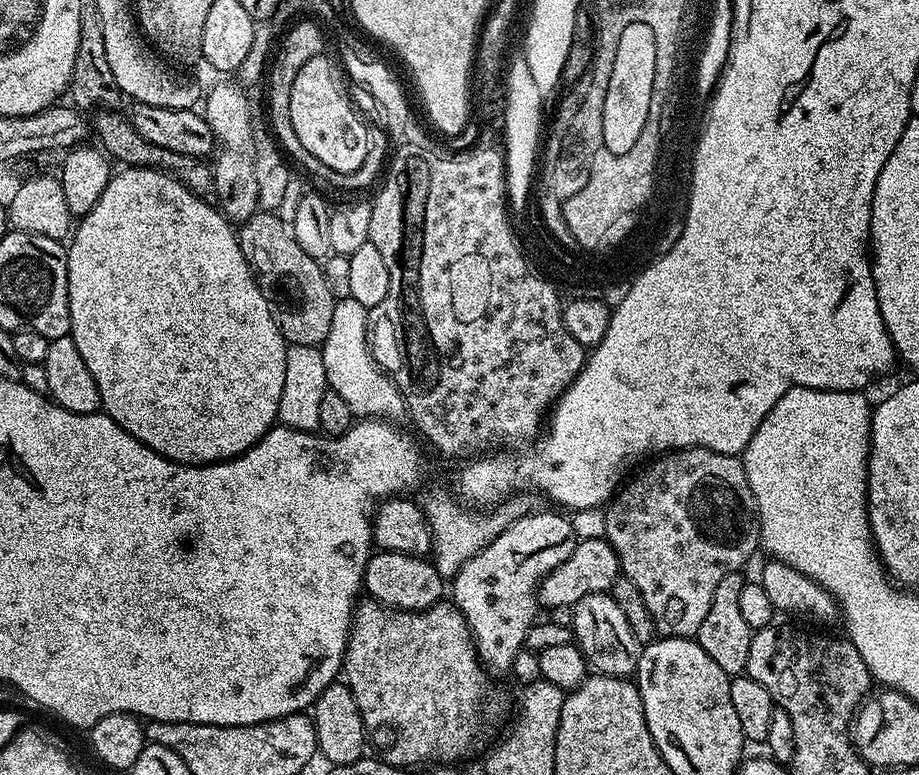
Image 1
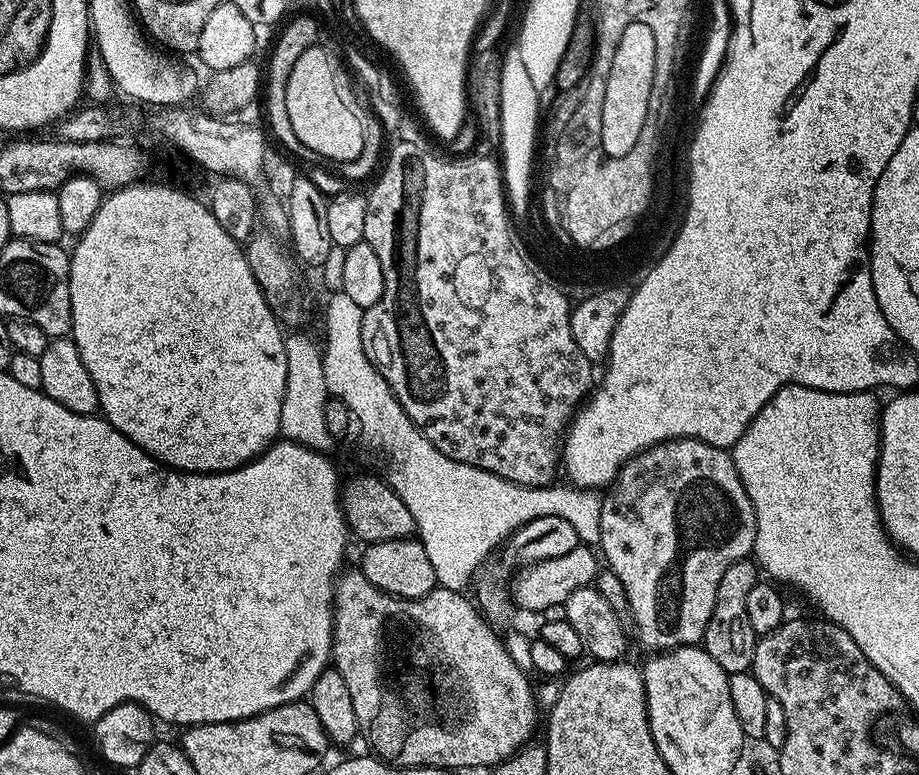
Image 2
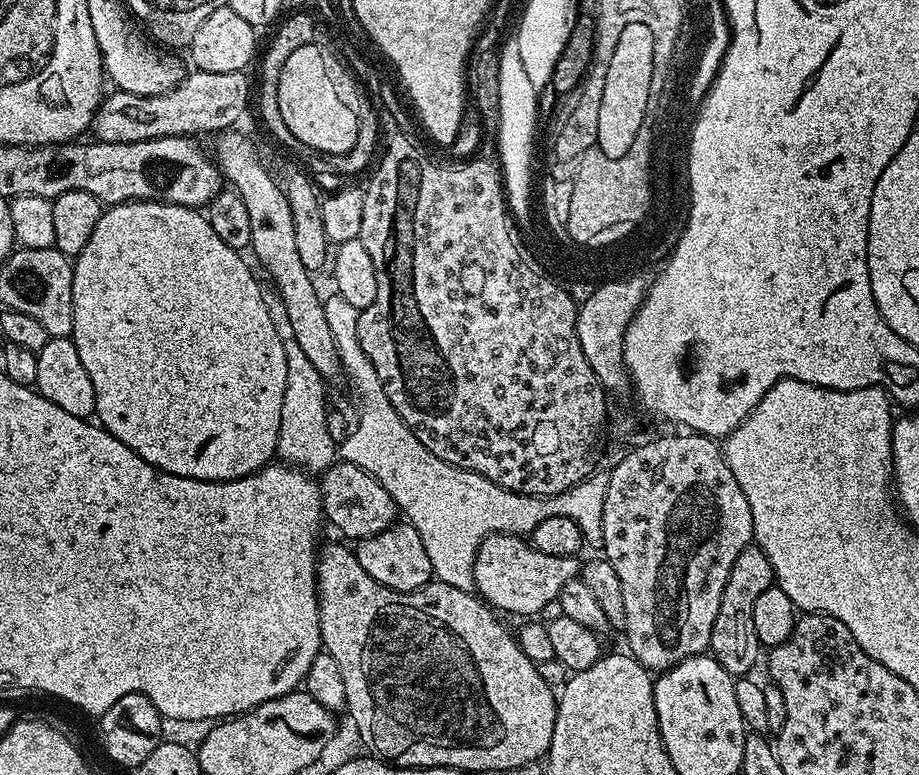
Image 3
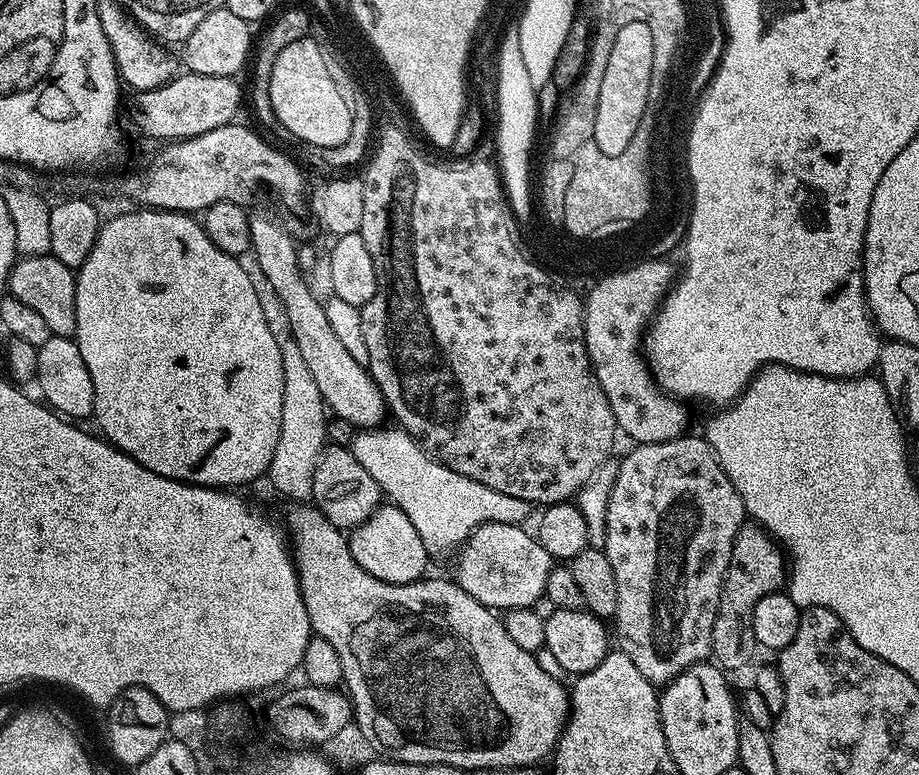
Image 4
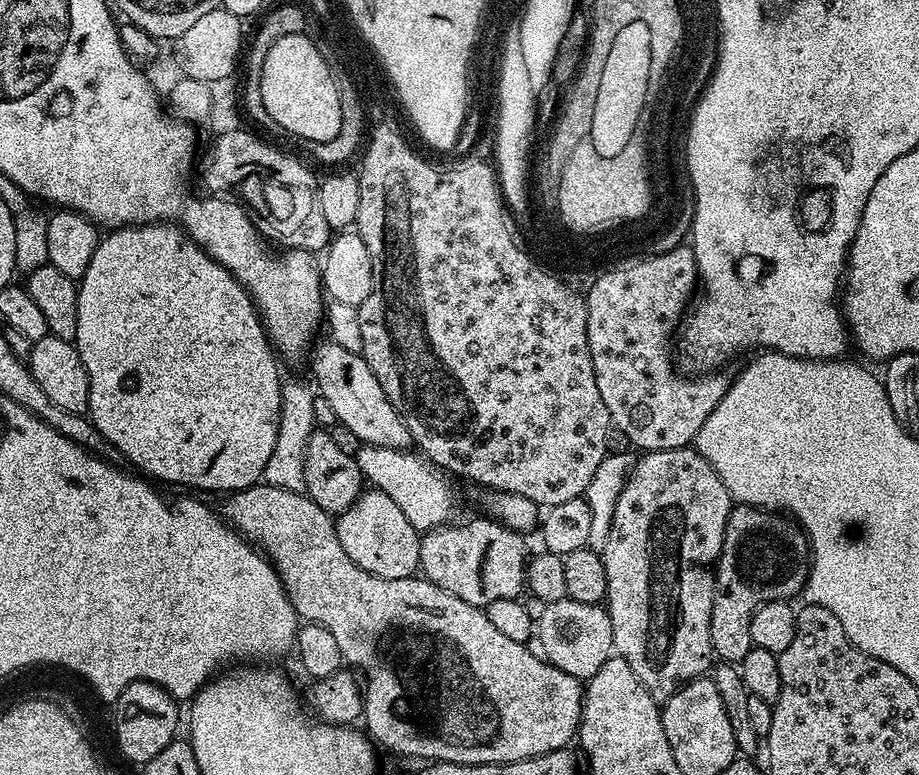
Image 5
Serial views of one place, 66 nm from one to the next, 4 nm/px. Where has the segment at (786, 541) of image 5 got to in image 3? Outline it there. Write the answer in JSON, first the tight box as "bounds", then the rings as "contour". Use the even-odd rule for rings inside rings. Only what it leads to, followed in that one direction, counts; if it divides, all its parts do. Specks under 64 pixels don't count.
{"bounds":[708,546,773,678],"contour":[[[749,546],[738,554],[730,570],[730,578],[722,590],[722,602],[718,606],[718,618],[714,618],[714,630],[708,643],[710,654],[733,678],[744,678],[749,675],[756,655],[762,652],[762,646],[754,634],[752,625],[752,607],[754,598],[762,590],[773,587],[772,567],[762,549]]]}

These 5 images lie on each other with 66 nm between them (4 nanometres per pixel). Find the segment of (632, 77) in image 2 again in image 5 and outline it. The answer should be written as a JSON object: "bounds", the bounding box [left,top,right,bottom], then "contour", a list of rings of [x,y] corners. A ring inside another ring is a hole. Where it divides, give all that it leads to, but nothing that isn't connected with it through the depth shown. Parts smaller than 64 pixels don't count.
{"bounds":[593,23,652,156],"contour":[[[645,23],[636,24],[619,31],[607,55],[604,81],[600,88],[600,102],[596,107],[595,128],[593,128],[594,149],[599,154],[610,156],[620,154],[630,139],[632,127],[637,125],[638,114],[642,114],[646,102],[646,88],[652,78],[650,32]]]}

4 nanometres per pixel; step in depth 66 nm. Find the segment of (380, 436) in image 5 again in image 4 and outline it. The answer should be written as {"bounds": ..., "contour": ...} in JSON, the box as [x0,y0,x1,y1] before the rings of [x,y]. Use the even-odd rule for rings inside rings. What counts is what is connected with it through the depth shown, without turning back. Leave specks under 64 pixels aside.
{"bounds":[248,212,386,430],"contour":[[[252,212],[248,217],[248,238],[251,255],[256,255],[256,264],[262,275],[268,279],[274,295],[280,299],[284,307],[284,316],[288,319],[290,338],[298,342],[298,350],[306,361],[310,374],[314,374],[314,382],[326,405],[327,411],[337,420],[345,420],[358,430],[379,428],[385,423],[386,405],[380,387],[373,382],[367,367],[346,350],[338,334],[330,327],[326,319],[326,310],[321,297],[312,293],[310,285],[304,281],[300,273],[302,261],[298,244],[292,241],[290,233],[284,229],[280,220],[275,220],[268,212]]]}

